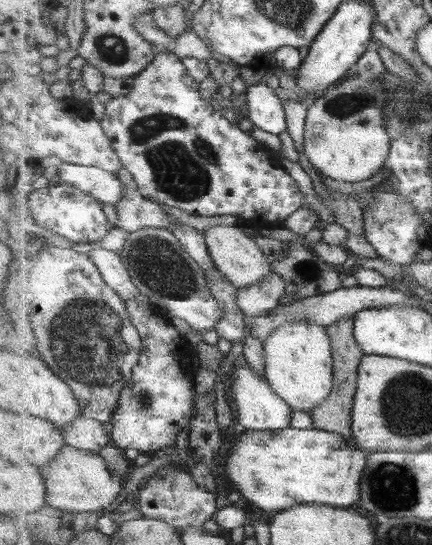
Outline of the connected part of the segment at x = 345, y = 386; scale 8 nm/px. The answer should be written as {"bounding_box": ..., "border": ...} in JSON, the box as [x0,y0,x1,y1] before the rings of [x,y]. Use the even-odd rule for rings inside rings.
{"bounding_box":[310,317,366,445],"border":[[[355,317],[345,318],[345,320],[340,320],[337,324],[328,327],[334,358],[334,390],[329,398],[324,400],[324,403],[316,406],[310,412],[313,415],[316,429],[336,432],[352,445],[354,445],[352,426],[355,396],[357,394],[358,368],[366,356],[361,346],[358,345],[357,337],[354,335],[354,327]]]}

